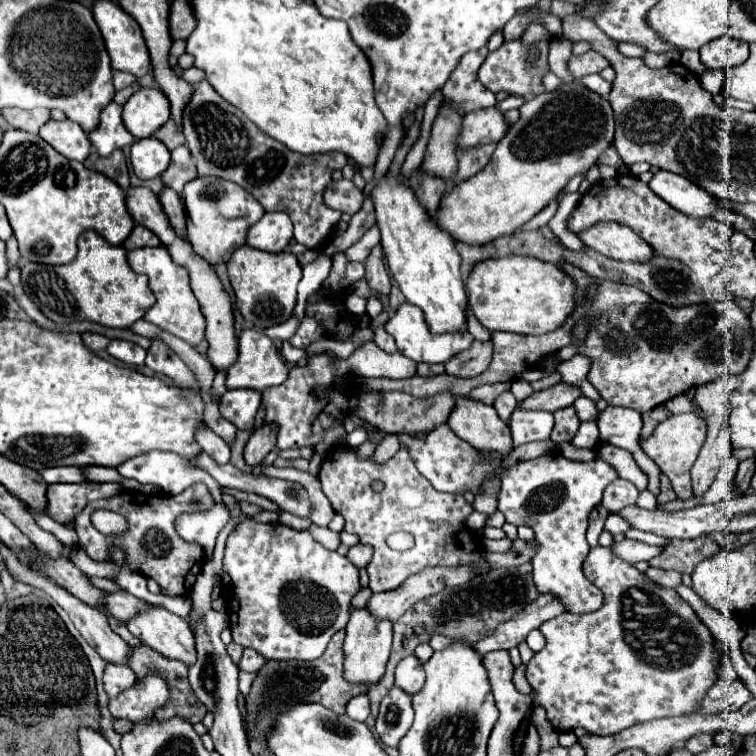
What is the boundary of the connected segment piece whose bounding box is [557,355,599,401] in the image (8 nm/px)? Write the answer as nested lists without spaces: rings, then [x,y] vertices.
[[[575,355],[573,359],[569,361],[563,361],[559,367],[561,371],[561,377],[565,383],[571,383],[571,385],[579,385],[583,395],[593,399],[593,401],[599,401],[599,393],[595,391],[595,387],[587,381],[587,373],[591,369],[591,359],[585,359],[583,355]]]

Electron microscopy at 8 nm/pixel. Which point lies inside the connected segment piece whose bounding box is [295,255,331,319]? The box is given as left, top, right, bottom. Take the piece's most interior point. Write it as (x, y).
(314, 274)

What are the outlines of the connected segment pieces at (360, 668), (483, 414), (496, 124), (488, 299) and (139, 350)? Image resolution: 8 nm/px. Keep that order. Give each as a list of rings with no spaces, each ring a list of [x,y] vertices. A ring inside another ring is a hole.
[[[367,609],[351,611],[351,619],[347,623],[347,637],[343,643],[345,679],[349,683],[357,683],[357,685],[365,685],[365,687],[377,685],[381,681],[381,675],[385,675],[385,663],[389,659],[391,639],[393,639],[393,631],[391,631],[389,621],[373,619]]]
[[[455,397],[455,407],[447,419],[447,425],[457,437],[475,449],[501,451],[503,455],[511,453],[509,425],[497,417],[491,405],[477,403],[467,397]]]
[[[485,107],[481,111],[471,111],[463,119],[463,131],[459,149],[475,147],[483,143],[497,143],[509,129],[509,121],[505,119],[499,107]]]
[[[503,257],[475,263],[467,277],[469,307],[491,333],[511,331],[541,335],[557,329],[573,311],[573,281],[557,265],[531,257]]]
[[[113,339],[107,347],[107,353],[129,365],[143,365],[145,361],[145,349],[137,343],[123,341],[123,339]]]

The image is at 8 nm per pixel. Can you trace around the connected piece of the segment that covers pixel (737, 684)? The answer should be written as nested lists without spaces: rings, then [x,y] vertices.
[[[735,679],[733,683],[717,683],[713,685],[703,703],[701,703],[701,713],[721,713],[721,711],[737,711],[741,709],[749,699],[751,691],[745,687],[741,679]]]

